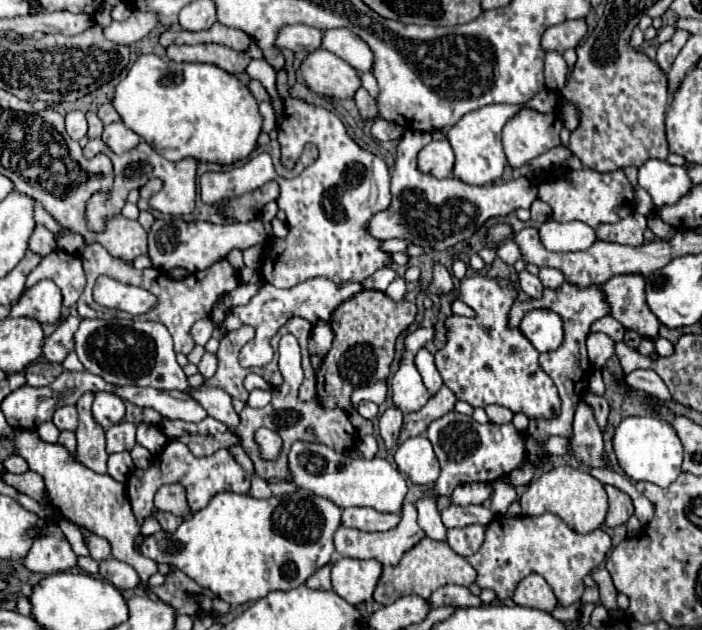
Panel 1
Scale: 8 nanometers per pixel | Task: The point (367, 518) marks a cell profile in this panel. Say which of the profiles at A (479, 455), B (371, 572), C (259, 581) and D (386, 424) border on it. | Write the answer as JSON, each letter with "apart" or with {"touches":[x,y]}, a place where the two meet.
{"A":"apart","B":"apart","C":{"touches":[341,516]},"D":"apart"}

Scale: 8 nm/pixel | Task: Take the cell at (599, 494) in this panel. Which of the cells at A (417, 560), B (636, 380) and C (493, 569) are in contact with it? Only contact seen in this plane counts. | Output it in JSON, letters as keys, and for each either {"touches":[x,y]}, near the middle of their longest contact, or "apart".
{"A":"apart","B":"apart","C":{"touches":[562,520]}}

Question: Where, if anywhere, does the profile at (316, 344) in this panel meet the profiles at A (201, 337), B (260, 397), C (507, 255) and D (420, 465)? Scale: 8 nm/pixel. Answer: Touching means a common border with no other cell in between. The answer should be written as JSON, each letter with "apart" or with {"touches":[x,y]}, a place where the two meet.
{"A":"apart","B":"apart","C":"apart","D":"apart"}

